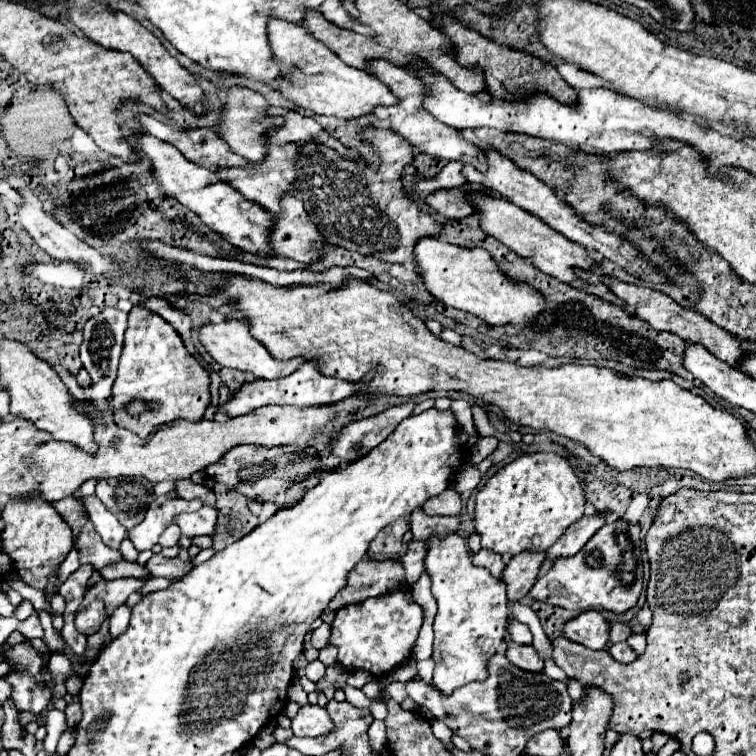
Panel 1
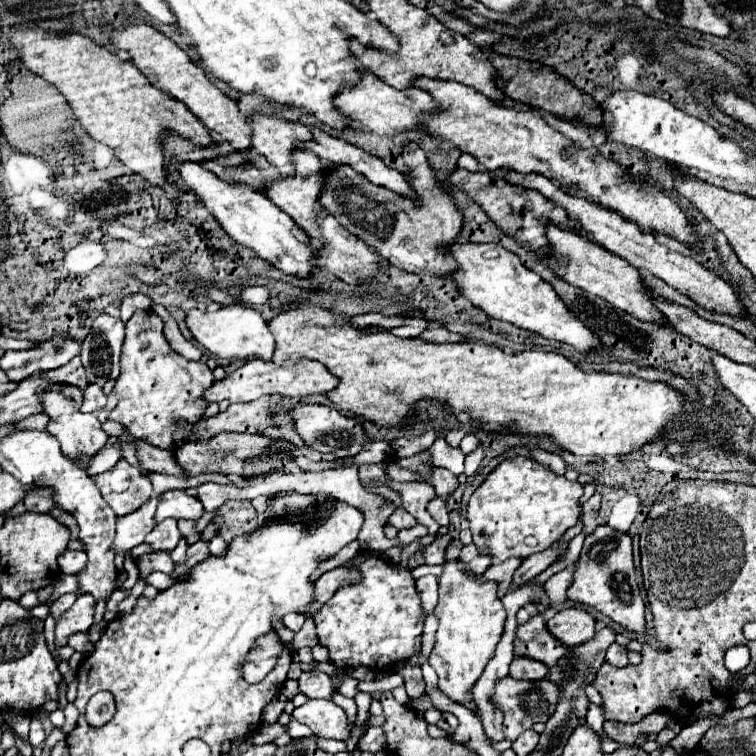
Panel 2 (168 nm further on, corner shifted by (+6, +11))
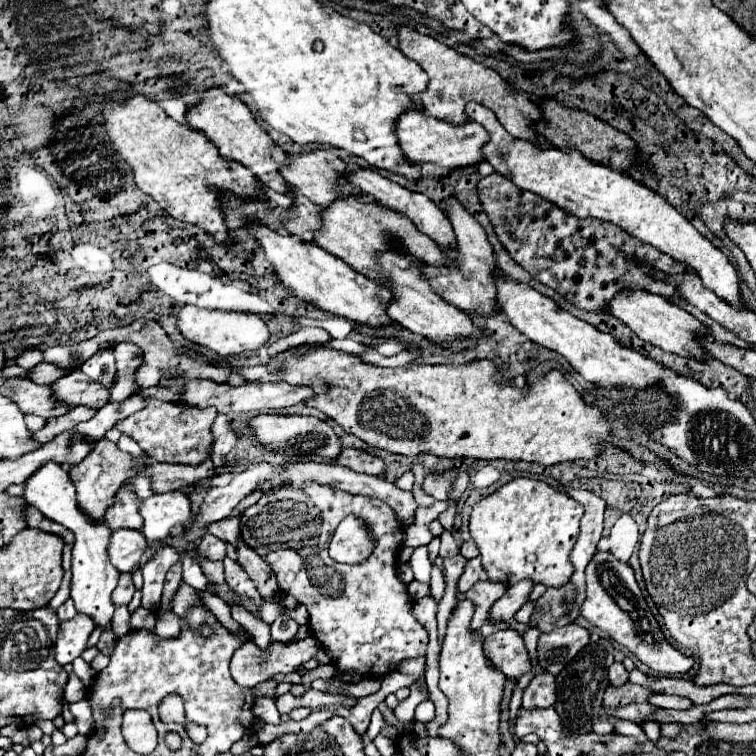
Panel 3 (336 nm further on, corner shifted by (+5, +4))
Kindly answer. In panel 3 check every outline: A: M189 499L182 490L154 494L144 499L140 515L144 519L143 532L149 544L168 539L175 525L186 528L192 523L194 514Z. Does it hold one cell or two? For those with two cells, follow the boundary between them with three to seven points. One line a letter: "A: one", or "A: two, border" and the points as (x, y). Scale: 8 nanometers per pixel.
A: one

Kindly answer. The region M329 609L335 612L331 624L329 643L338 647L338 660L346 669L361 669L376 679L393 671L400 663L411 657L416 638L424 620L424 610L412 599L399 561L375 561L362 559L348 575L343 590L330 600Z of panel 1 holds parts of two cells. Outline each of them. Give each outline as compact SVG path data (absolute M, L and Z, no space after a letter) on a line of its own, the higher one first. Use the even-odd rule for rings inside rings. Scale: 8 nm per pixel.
M364 558L356 565L355 570L351 571L351 575L348 575L343 590L330 600L329 609L335 612L346 605L407 587L404 569L399 561L375 561Z
M409 588L368 598L335 611L329 643L338 647L338 660L346 669L361 669L376 679L411 657L424 620L424 610L412 599Z

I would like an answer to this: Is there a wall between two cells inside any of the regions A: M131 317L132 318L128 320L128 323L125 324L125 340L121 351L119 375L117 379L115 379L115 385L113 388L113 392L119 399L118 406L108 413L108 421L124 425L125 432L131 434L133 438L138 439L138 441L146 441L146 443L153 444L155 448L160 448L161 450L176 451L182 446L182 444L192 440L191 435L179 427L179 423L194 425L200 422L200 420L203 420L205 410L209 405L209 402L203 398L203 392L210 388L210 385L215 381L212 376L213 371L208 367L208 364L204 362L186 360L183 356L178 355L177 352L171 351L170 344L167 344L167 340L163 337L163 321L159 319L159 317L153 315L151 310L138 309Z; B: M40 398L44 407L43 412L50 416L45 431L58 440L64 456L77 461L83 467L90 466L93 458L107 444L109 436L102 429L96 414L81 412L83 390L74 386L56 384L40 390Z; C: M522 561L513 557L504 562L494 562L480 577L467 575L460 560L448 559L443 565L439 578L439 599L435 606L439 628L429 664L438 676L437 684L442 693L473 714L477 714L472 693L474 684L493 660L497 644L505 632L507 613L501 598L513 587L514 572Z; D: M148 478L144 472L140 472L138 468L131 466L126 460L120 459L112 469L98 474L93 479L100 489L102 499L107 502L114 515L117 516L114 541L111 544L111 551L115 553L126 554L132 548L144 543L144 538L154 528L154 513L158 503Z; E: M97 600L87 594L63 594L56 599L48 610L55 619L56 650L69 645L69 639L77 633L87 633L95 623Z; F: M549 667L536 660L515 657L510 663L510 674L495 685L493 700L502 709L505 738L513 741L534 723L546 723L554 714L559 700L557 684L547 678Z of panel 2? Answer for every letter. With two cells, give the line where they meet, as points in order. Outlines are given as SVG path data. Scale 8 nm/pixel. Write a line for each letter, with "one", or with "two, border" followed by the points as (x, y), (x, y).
A: one
B: one
C: two, border (479, 577), (482, 582), (491, 580), (497, 586), (496, 595), (500, 599)
D: two, border (154, 496), (150, 497), (129, 514), (117, 517)
E: two, border (79, 593), (68, 607), (57, 620)
F: two, border (508, 675), (515, 679), (528, 680), (530, 682), (546, 677)

